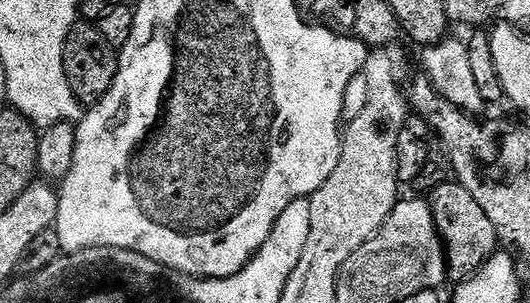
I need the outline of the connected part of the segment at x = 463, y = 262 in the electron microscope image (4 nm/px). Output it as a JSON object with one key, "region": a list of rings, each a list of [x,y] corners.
{"region":[[[450,180],[436,188],[431,196],[435,222],[438,224],[440,238],[447,251],[447,265],[452,277],[470,278],[485,263],[498,253],[501,239],[493,220],[489,219],[480,202],[458,181]]]}

